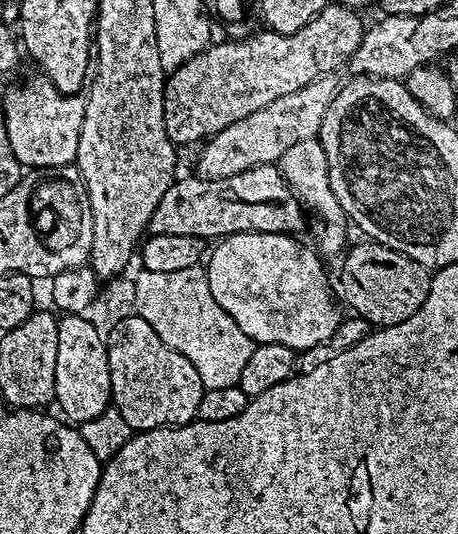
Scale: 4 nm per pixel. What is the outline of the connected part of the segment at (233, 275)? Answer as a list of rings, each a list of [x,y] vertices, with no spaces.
[[[258,231],[226,235],[208,256],[207,274],[218,302],[248,332],[254,344],[287,345],[295,352],[304,353],[307,349],[329,342],[342,323],[343,313],[333,296],[329,275],[325,272],[326,260],[314,248],[313,252],[307,244],[297,239],[300,238]]]

